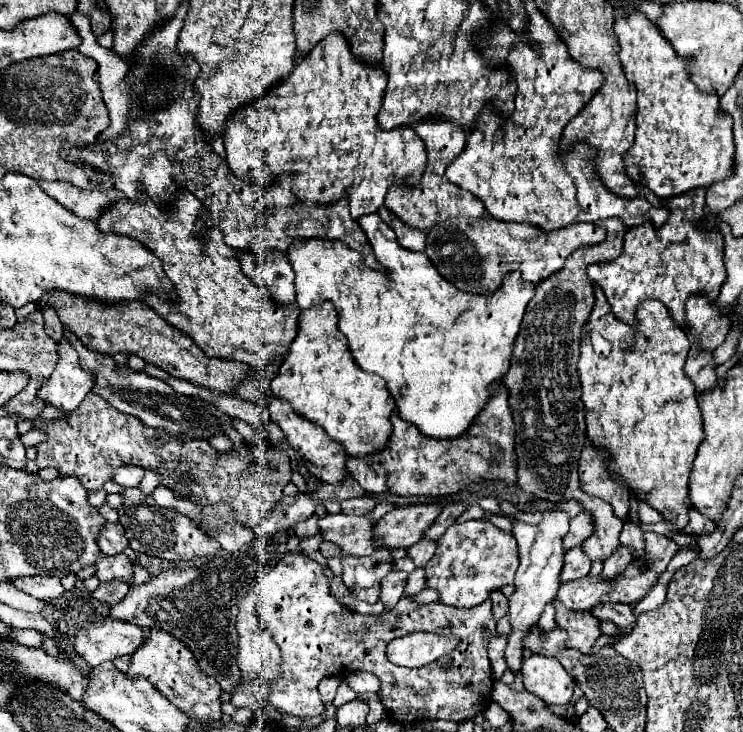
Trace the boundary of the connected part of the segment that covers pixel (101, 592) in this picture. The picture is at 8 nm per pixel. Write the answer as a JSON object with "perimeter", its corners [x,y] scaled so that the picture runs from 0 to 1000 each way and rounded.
{"perimeter":[[[153,791],[151,796],[135,796],[132,799],[132,805],[124,810],[132,821],[137,821],[137,824],[148,824],[148,827],[153,827],[153,824],[159,824],[162,818],[167,818],[167,813],[172,810],[172,799],[170,796],[162,796],[162,791]]]}

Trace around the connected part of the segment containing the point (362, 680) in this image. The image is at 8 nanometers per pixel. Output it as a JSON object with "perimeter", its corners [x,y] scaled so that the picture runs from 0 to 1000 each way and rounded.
{"perimeter":[[[474,917],[471,922],[466,922],[466,933],[479,947],[493,947],[493,944],[509,947],[509,939],[511,939],[511,928],[501,919],[490,919],[490,917]]]}

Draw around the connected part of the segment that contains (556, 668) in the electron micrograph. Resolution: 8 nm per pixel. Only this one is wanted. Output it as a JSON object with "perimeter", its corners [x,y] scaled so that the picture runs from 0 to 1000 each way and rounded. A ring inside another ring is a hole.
{"perimeter":[[[713,895],[703,906],[705,941],[719,947],[732,960],[762,963],[770,955],[773,928],[754,911],[751,900],[740,900],[735,895]]]}

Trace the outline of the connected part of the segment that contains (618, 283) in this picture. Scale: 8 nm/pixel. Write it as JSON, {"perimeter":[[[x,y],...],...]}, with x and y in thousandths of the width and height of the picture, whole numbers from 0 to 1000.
{"perimeter":[[[856,250],[856,258],[878,280],[899,283],[902,299],[896,302],[894,316],[883,316],[875,302],[845,313],[840,321],[837,346],[826,357],[791,365],[791,378],[810,392],[818,414],[824,417],[824,428],[834,439],[853,441],[853,428],[861,411],[888,408],[902,422],[904,436],[921,447],[921,411],[937,400],[964,408],[977,381],[977,367],[972,359],[972,321],[964,313],[945,310],[950,272],[948,255],[923,261],[921,266],[910,266],[904,272],[883,272],[883,266],[878,266],[872,255],[861,255],[861,250]]]}

